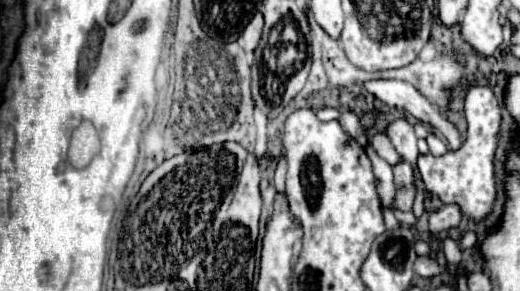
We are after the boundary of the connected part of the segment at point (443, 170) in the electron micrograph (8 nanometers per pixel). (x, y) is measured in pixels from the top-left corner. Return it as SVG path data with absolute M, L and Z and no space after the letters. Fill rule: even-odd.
M474 86L466 96L466 120L468 120L468 138L456 152L446 152L436 158L432 154L418 158L418 168L426 188L440 196L444 204L456 204L472 220L480 222L492 210L496 198L494 186L494 152L498 144L500 130L500 102L494 98L488 86Z

